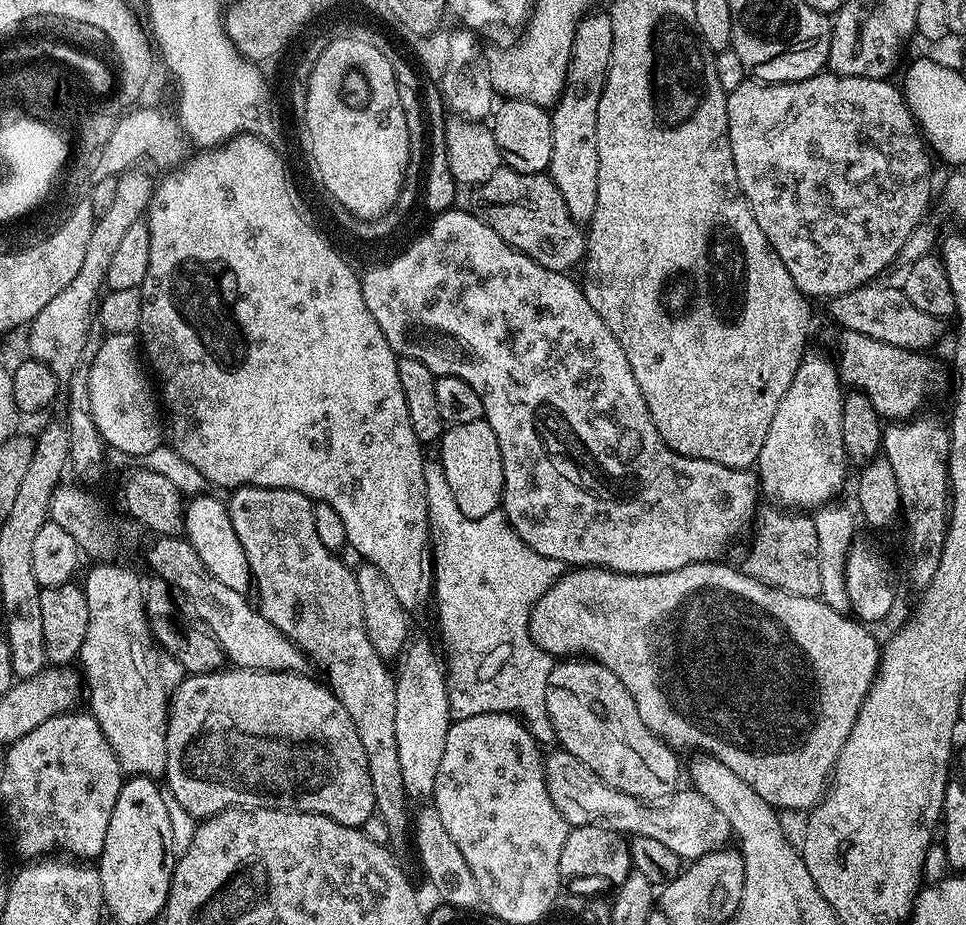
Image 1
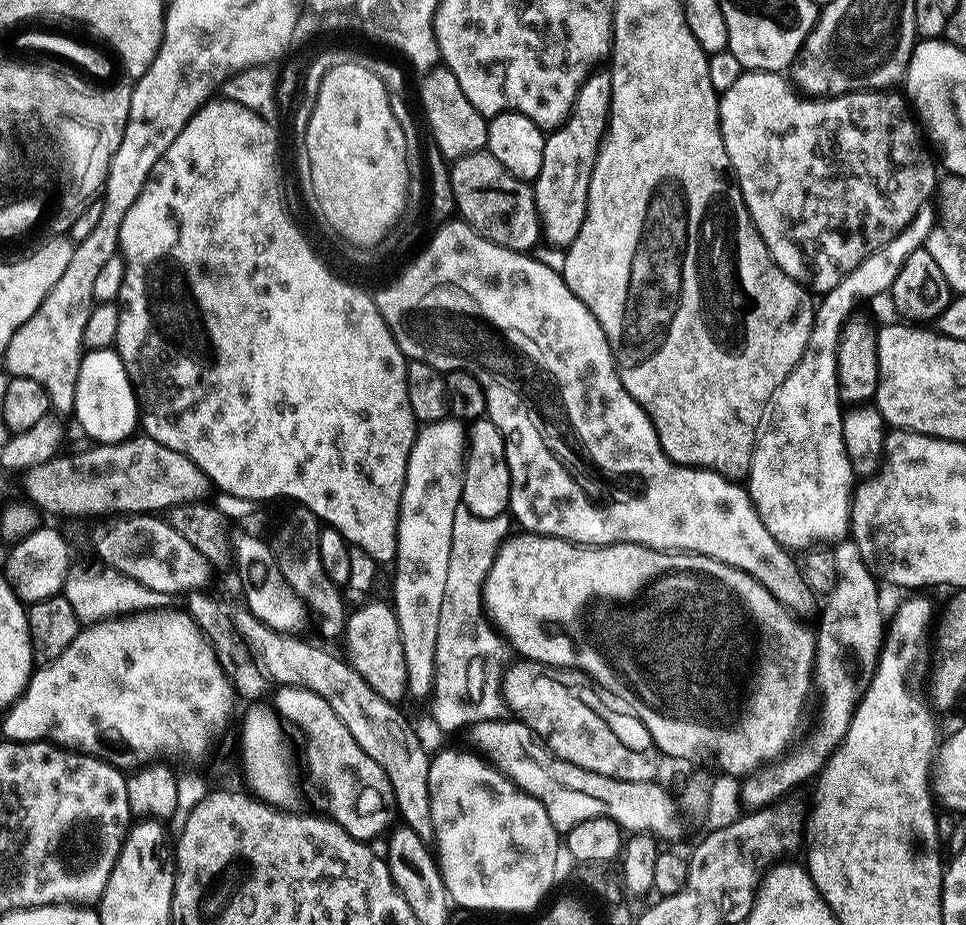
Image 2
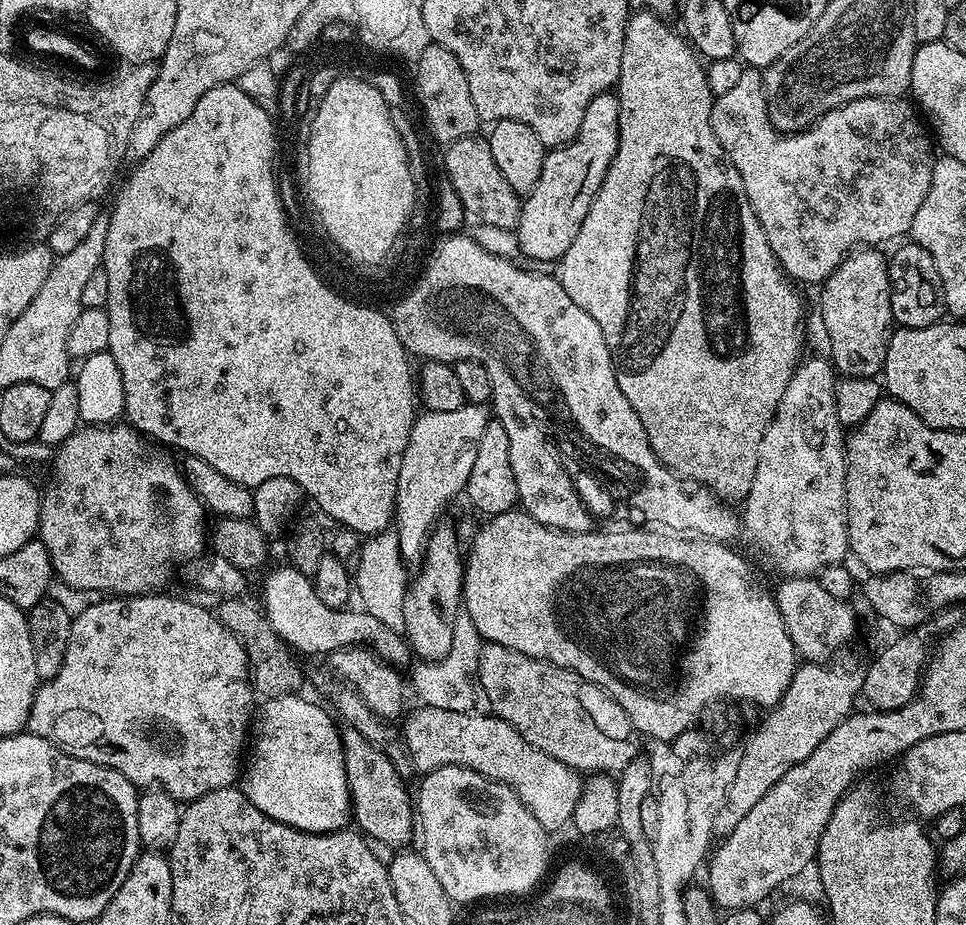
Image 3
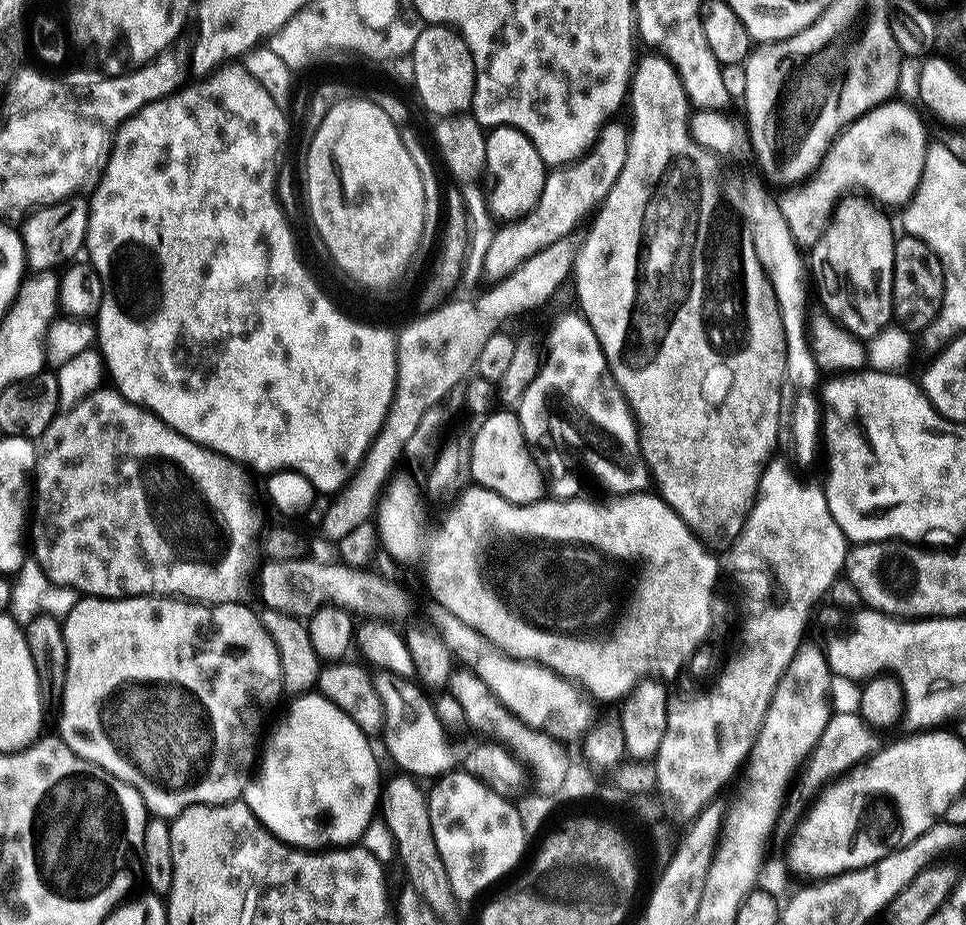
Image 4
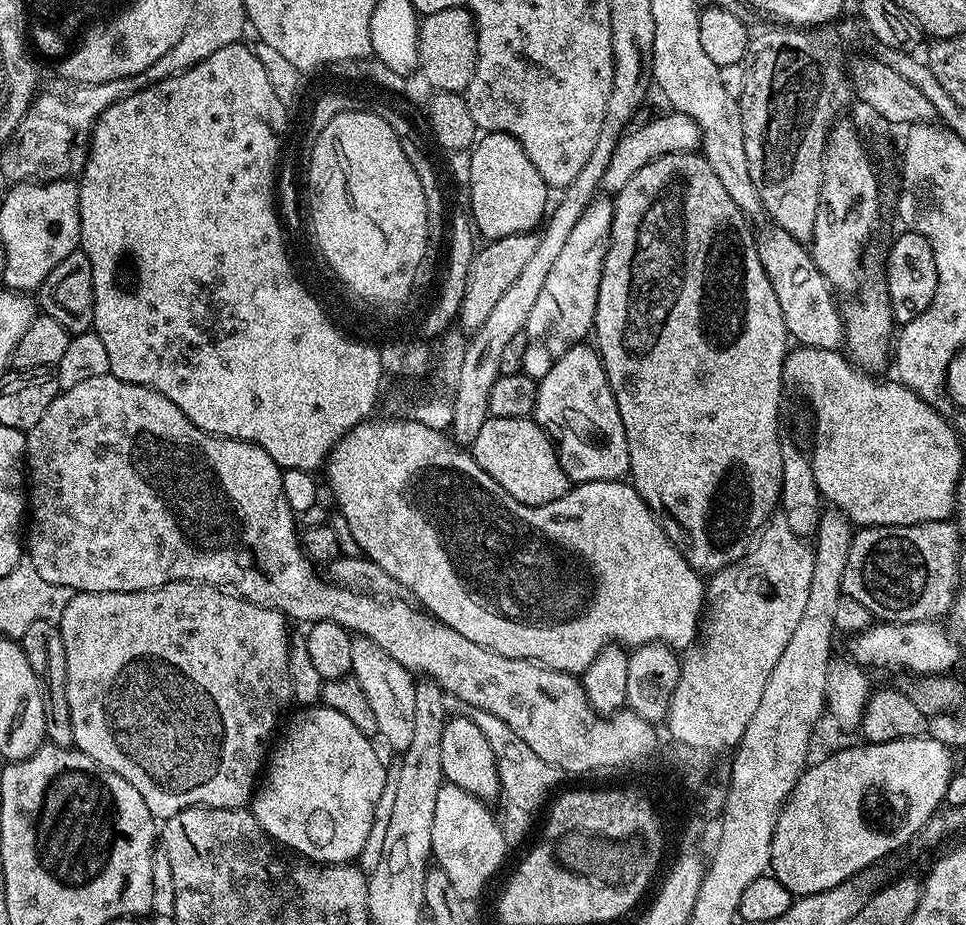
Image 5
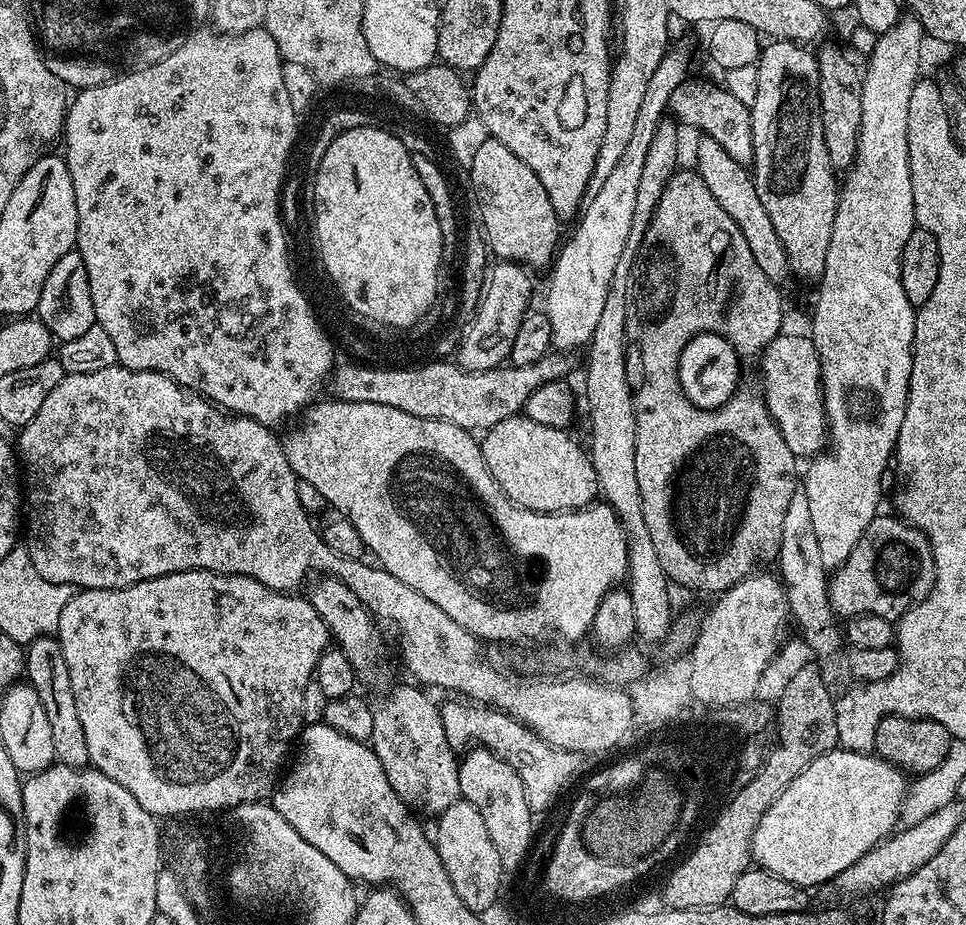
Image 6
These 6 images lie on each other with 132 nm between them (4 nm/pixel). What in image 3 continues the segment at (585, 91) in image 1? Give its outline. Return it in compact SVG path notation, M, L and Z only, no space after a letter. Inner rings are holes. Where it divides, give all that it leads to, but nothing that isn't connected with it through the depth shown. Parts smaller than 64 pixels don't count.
M615 91L603 92L586 106L576 138L561 148L551 149L542 162L542 174L520 205L516 244L532 260L559 261L570 250L618 150L620 98Z

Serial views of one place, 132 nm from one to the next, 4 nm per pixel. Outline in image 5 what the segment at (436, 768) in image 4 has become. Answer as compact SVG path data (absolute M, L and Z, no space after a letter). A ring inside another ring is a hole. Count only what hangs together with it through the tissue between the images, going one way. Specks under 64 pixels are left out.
M356 636L353 639L352 655L354 657L352 677L358 682L358 686L362 686L366 698L370 701L370 706L374 709L374 719L378 722L379 739L384 739L390 747L397 748L397 750L408 748L410 740L414 738L414 690L416 689L416 680L413 673L405 670L398 662L394 662L394 658L390 658L390 654L386 654L386 650L382 650L382 646L378 646L378 642L374 642L365 636Z

